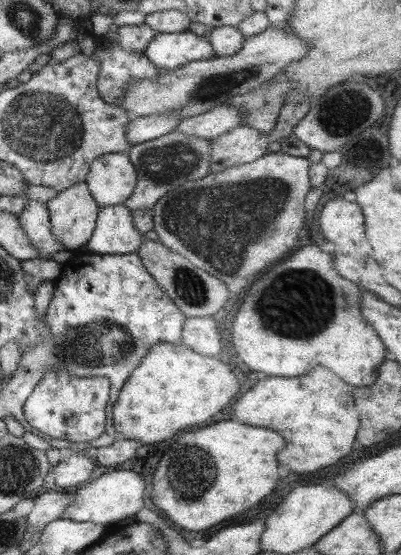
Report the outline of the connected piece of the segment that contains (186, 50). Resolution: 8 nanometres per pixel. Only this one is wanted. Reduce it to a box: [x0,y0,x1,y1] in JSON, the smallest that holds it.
[142,30,215,71]

